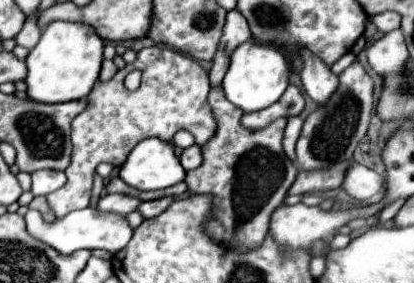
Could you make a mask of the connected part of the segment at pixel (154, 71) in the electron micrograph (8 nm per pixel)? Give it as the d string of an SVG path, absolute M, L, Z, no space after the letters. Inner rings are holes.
M147 47L137 53L137 59L131 65L125 65L117 75L103 83L99 81L89 93L87 109L73 119L71 123L71 165L67 167L67 185L55 193L47 195L47 203L55 217L65 217L75 209L91 205L93 175L99 163L111 163L115 167L123 165L131 149L147 139L159 137L171 141L173 135L181 129L193 133L197 145L203 145L215 135L217 121L213 117L211 105L207 103L209 93L209 75L207 71L191 57L177 53L169 47ZM139 69L143 73L141 87L137 91L127 91L123 79L129 71Z

